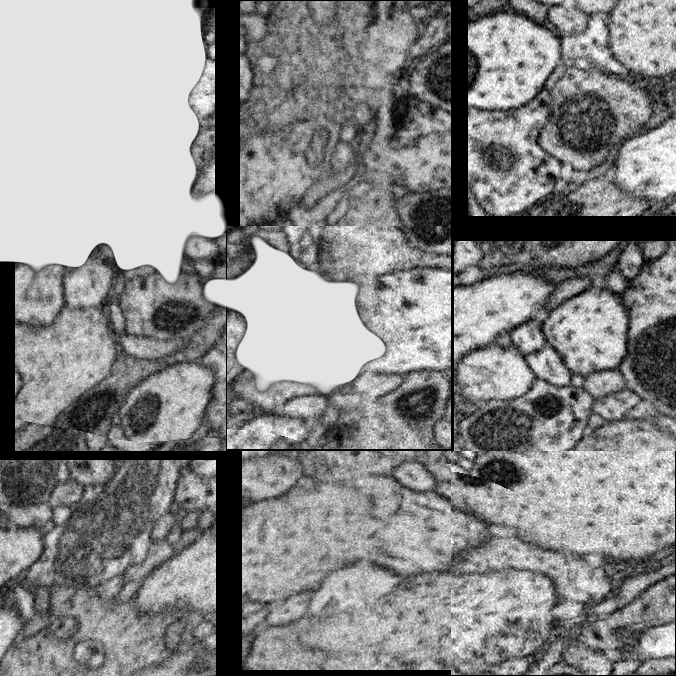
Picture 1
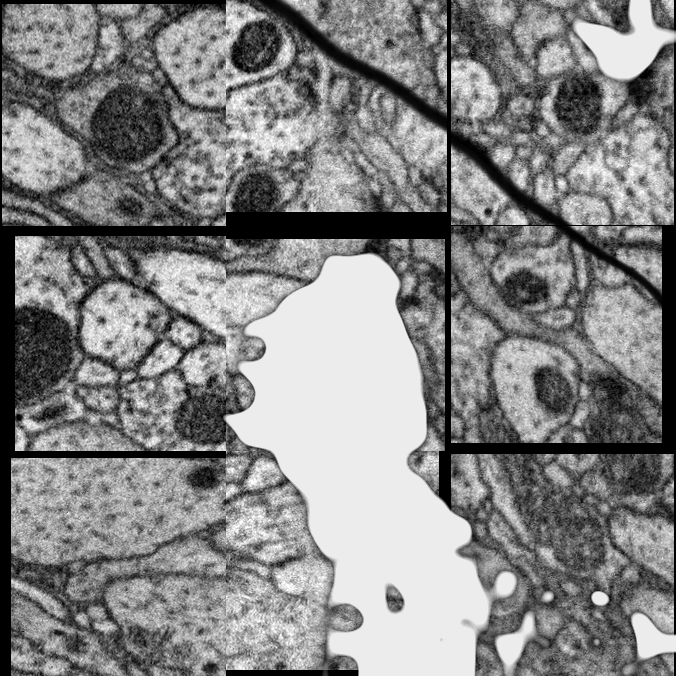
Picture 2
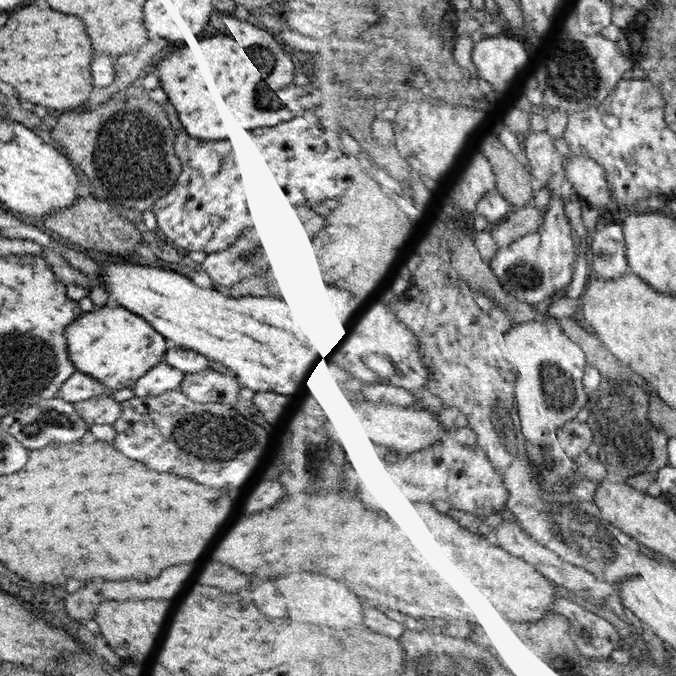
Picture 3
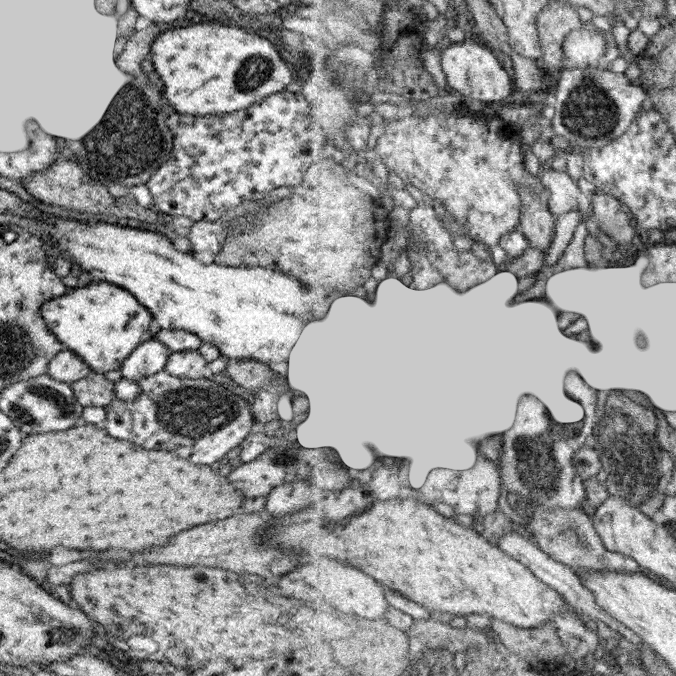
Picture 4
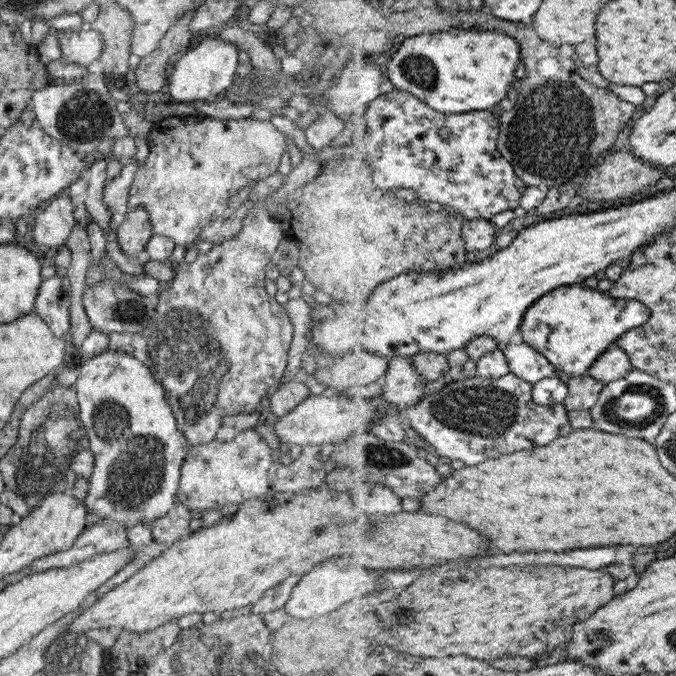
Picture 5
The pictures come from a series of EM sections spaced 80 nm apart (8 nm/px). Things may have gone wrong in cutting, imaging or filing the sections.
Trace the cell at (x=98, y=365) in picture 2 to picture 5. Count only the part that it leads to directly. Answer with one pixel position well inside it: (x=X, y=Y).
(x=613, y=365)

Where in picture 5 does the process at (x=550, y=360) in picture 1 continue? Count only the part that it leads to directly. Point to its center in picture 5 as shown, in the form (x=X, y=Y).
(x=525, y=362)

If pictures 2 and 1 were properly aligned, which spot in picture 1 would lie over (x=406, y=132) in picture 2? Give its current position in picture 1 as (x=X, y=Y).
(x=301, y=164)

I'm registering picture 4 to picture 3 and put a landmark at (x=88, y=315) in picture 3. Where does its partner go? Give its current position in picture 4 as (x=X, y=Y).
(x=76, y=289)

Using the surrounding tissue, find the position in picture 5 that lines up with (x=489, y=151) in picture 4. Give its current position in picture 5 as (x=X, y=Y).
(x=186, y=151)

